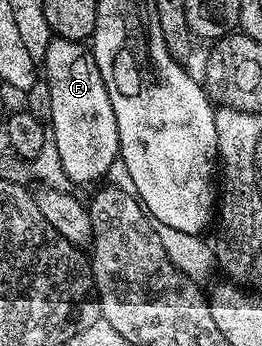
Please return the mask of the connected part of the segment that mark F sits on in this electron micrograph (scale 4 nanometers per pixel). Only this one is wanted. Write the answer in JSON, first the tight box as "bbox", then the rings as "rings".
{"bbox":[43,38,119,183],"rings":[[[51,38],[43,59],[52,98],[50,133],[56,143],[65,178],[88,183],[107,176],[119,158],[118,127],[109,93],[91,50],[79,40]]]}

